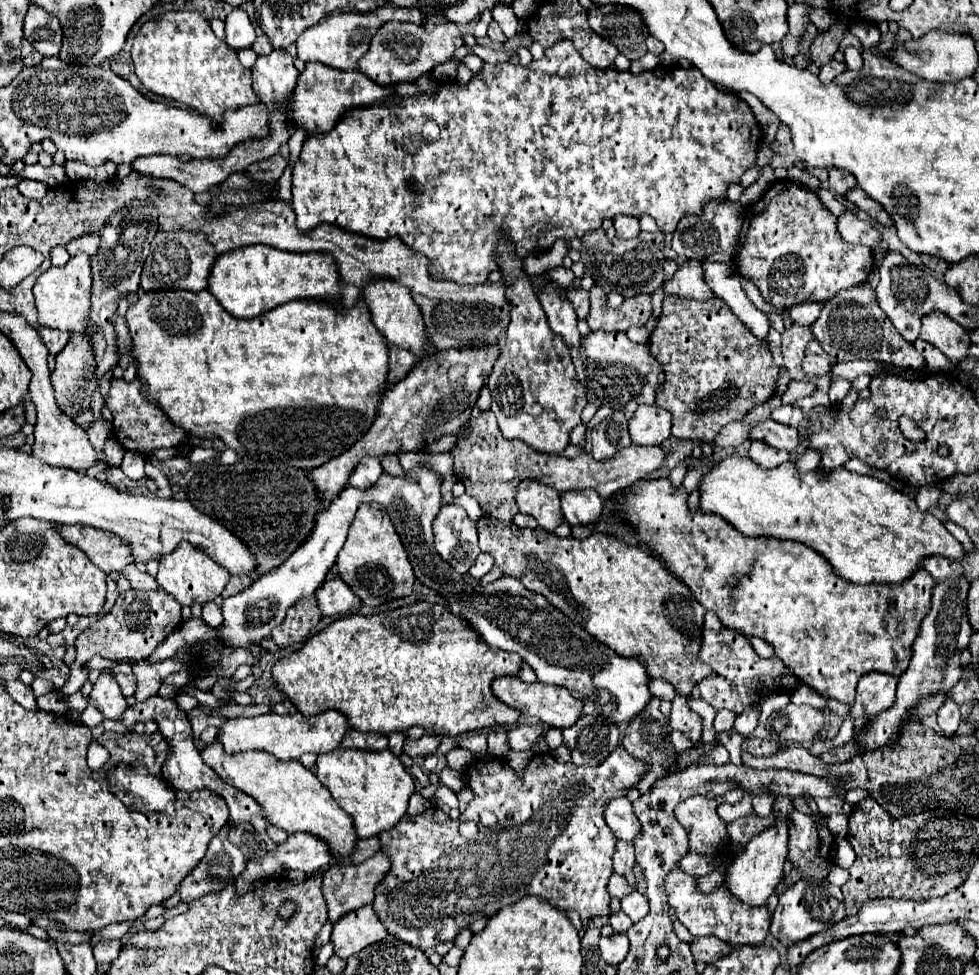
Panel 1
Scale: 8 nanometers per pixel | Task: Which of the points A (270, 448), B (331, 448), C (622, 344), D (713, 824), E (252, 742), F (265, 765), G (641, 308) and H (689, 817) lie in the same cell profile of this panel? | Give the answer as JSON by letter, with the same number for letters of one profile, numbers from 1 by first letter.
{"A":1,"B":1,"C":2,"D":3,"E":4,"F":5,"G":6,"H":3}

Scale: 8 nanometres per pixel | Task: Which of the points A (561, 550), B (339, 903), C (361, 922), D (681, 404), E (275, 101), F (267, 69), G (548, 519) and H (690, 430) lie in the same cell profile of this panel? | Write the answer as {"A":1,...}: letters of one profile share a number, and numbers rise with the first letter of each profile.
{"A":1,"B":2,"C":3,"D":4,"E":5,"F":5,"G":6,"H":4}

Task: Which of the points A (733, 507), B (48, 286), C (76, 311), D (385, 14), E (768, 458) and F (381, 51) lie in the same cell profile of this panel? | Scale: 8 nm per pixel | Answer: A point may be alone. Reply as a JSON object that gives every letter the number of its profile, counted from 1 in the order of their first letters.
{"A":1,"B":2,"C":2,"D":3,"E":4,"F":5}

